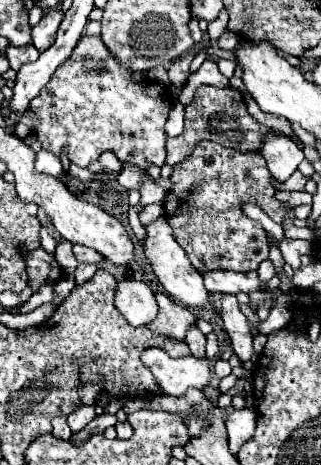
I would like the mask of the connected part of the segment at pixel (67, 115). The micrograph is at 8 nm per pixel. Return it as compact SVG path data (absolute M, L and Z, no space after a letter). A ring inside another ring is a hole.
M87 35L81 37L81 41L75 47L75 57L69 57L69 61L65 61L53 73L50 82L59 85L61 81L61 87L51 87L49 82L49 85L43 87L41 93L35 97L35 103L31 103L31 107L39 115L39 125L35 129L35 135L41 147L45 151L55 153L57 157L67 153L69 161L79 167L87 167L103 151L113 151L123 163L131 161L143 169L147 169L149 165L161 167L165 163L165 137L167 137L165 121L171 109L169 93L163 85L147 79L135 83L129 79L129 73L131 73L129 69L117 65L113 55L105 49L101 37L87 37Z

